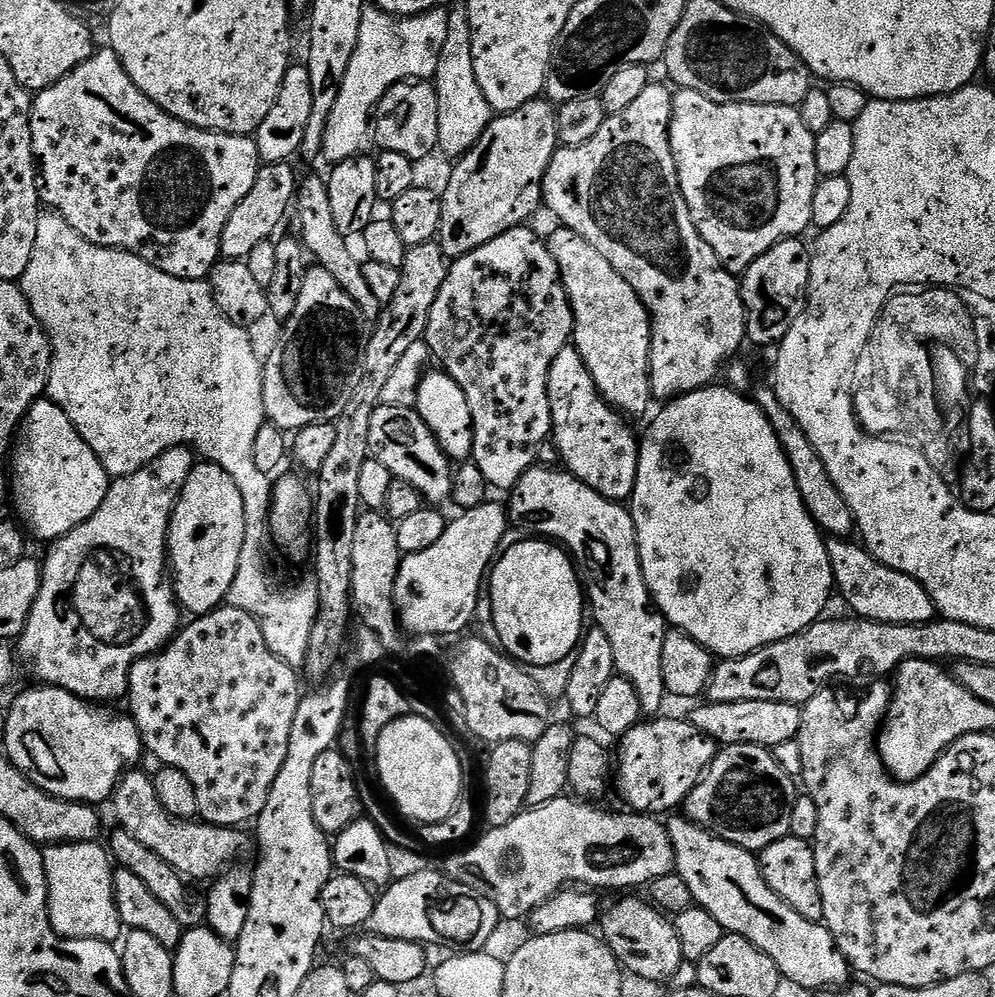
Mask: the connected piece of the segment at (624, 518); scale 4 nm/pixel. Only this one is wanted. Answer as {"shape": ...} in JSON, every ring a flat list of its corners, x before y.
{"shape":[[540,467,529,468,527,474,516,483,516,487,511,489,512,505,509,503,506,508,511,527,521,528,522,531,528,532,524,534,532,538,559,542,567,549,578,565,580,583,591,608,591,619,593,616,596,619,593,620,595,627,604,631,606,638,610,638,610,646,614,650,616,675,630,682,630,686,634,686,634,694,638,694,641,713,648,718,655,717,659,713,656,711,663,706,664,700,666,701,662,678,662,642,670,628,664,617,654,611,652,598,648,595,631,511,623,503,606,499,567,471,551,472,548,468]]}

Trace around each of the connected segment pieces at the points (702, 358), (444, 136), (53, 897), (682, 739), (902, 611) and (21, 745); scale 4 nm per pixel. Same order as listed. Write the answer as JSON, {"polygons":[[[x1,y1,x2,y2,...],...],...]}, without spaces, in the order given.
{"polygons":[[[649,82,646,90,642,90,642,94,638,96,637,101,630,106,630,110,626,110,620,116,611,117,604,123,602,130,598,130,598,134,594,134,594,138,590,138,590,142,586,142,577,148,561,147,557,150,552,155,552,161,544,175,544,190,542,193,543,207,545,209,548,207,560,219,557,221,563,227,574,230,586,242,590,242,590,246,594,246,594,250,598,250,598,254,602,254,602,258,606,258,606,262,610,262,610,266,614,266,614,270,618,270,618,274,622,274,622,278,626,278,626,282,630,282,630,286,634,286,638,298,646,306,648,315,652,318,650,382,652,383,652,395,660,402,674,400,677,396,685,396,687,392,697,392,699,388,709,387,715,381,712,379,720,371,720,375,725,371,726,365,733,359,731,356,743,344,746,344,748,334,748,315,740,297,740,280,721,264,718,257,710,250,708,243,700,237,694,222,690,218,690,210,682,198,682,190,678,182,678,170,676,169,674,154,668,137,670,122,672,121,672,97,674,95,673,89,668,88,663,88,662,85,656,84,656,82]],[[453,3,447,13,448,29,446,46,442,46,442,58,438,58,438,70,434,77,434,87,438,100,439,151,451,158,467,154,482,138,494,113,480,92,478,78,474,78,474,50,470,34,470,18,467,3]],[[99,843,60,844,43,853,44,874,48,883,48,923,57,937,65,936,68,942,113,942,122,936,120,915,112,890,114,864,109,853,99,848]],[[684,720,641,722,619,741,620,765,614,768,614,788,636,814,671,813,685,803,716,758,717,741]],[[844,538,829,539,828,557,835,591,856,611,853,613,859,619,890,626,918,626,937,619,935,602,917,580,878,563,859,543,848,543,852,542]],[[36,686,33,692,24,692,12,704,12,709,6,712,8,721,6,722,6,738,2,741,3,751,6,753,8,762,13,764,20,771,28,783,38,789,39,792,45,792,47,796,51,796,54,800,66,800,70,804,87,804,89,806,100,806,100,803,111,801,112,792,117,784,120,783,122,777,129,770,135,769,136,764,140,760,140,752,145,751,144,743,140,740,140,731,136,729,131,715,115,716,112,712,103,712,103,707,93,706,89,701,79,700,76,696,72,696,68,692,63,692,61,688,51,686]]]}

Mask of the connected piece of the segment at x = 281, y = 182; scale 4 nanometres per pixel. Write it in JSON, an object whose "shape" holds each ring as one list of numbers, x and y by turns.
{"shape":[[291,163,282,164,264,164,259,174,256,175,254,186,250,186,250,194,246,194,246,198,242,198,242,202,238,202,238,206,234,206,234,214,230,214,230,222,226,222,226,230,222,230,222,246,220,247,221,257,225,261,247,261,250,250,254,250,254,246,258,246,262,242,272,240,276,235,276,227,284,220,284,215,289,215,290,209,293,207,296,191,298,187,298,177,292,169]]}

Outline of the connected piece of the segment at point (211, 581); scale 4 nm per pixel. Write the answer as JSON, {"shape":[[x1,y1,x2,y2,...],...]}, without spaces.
{"shape":[[207,462,197,463,192,469,192,473,188,476,188,481,180,496,176,500,176,507,172,509,172,520,168,523,168,563,170,565,170,583,174,589,176,603,185,613,193,612,193,617,199,618,207,616,208,613,216,611,228,599,228,591,234,582,234,578,238,574,238,558,242,554,242,546,244,545,244,499,240,491,234,486,234,480,230,478,217,464]]}

